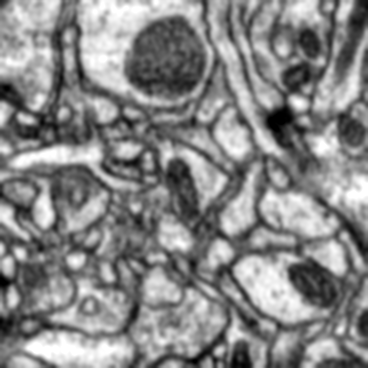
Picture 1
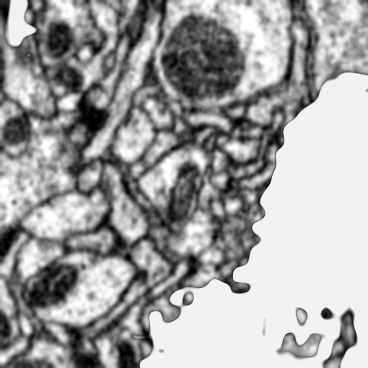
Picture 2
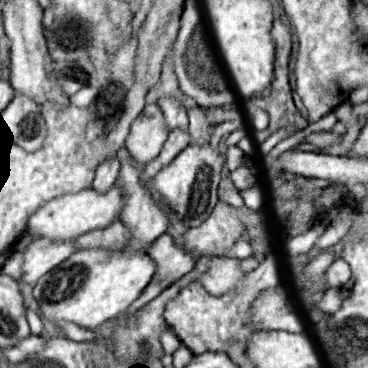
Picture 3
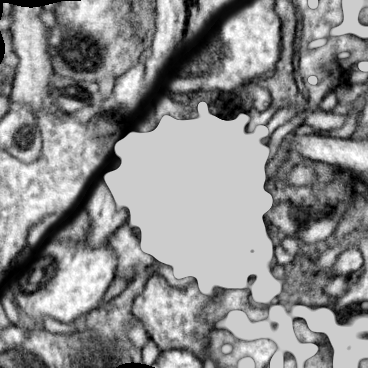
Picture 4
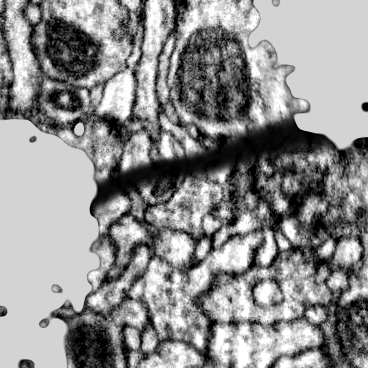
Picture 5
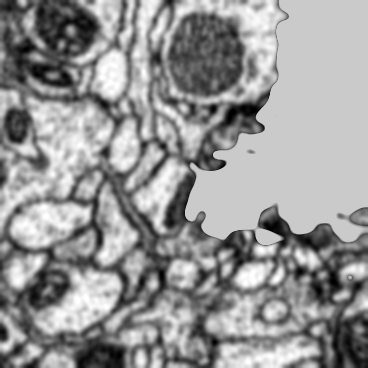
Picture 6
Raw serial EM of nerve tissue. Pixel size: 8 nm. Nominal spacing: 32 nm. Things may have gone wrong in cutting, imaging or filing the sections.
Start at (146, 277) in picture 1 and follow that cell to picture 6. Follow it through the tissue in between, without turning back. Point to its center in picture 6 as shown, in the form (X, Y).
(183, 275)

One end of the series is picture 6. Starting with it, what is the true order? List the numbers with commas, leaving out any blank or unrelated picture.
6, 5, 4, 3, 2, 1

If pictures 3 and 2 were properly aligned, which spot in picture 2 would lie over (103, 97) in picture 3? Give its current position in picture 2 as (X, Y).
(88, 101)

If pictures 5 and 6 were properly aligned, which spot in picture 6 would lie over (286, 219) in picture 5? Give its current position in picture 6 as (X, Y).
(297, 247)

